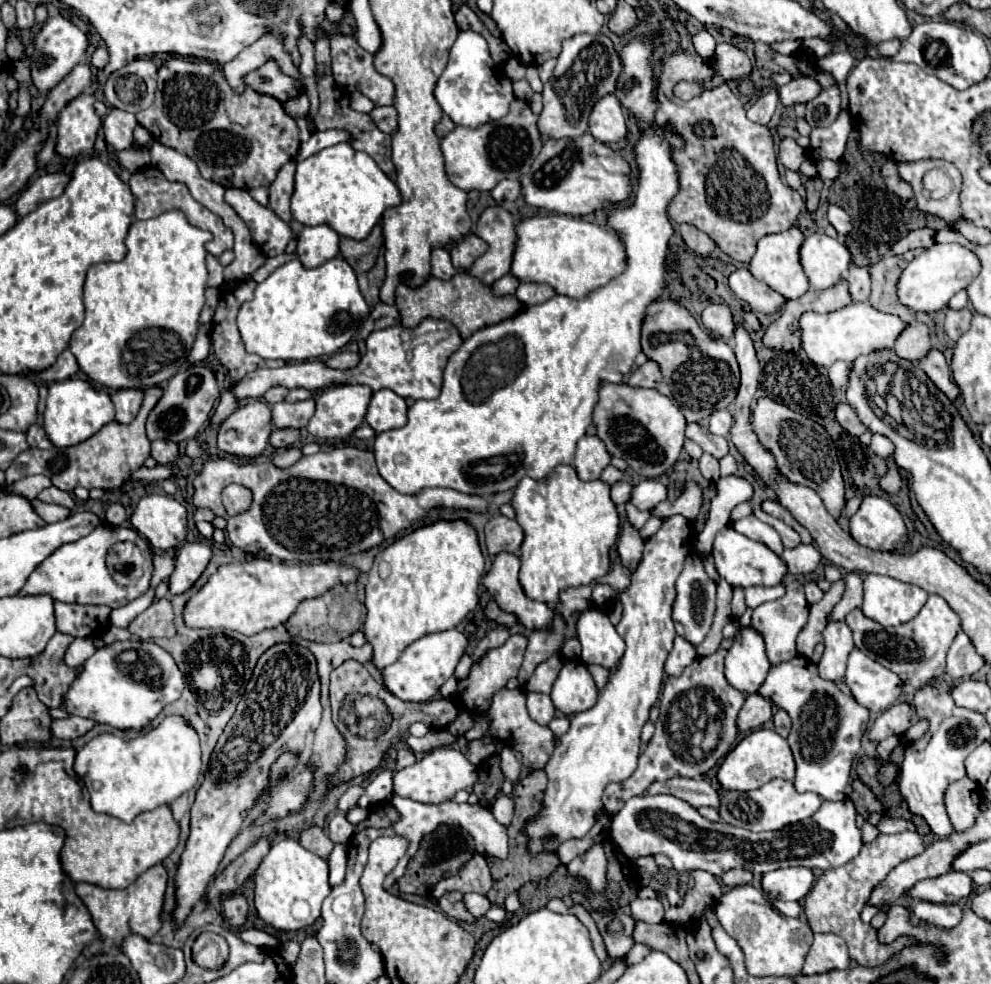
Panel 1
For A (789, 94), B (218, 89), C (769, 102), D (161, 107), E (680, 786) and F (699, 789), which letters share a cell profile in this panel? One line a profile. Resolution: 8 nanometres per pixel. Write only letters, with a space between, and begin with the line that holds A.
A
B D
C
E F

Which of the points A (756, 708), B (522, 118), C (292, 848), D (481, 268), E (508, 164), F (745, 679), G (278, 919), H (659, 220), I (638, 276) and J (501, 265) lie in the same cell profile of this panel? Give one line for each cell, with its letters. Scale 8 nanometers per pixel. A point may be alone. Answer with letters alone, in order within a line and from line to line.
A
B E
C G
D J
F
H I

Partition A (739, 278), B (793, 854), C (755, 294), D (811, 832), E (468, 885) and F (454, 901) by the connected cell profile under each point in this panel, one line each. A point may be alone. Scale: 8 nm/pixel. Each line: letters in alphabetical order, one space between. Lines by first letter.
A C
B D
E
F

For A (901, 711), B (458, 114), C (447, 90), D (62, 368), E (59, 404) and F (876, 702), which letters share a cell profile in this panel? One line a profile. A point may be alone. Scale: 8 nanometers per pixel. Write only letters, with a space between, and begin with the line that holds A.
A
B C
D
E
F

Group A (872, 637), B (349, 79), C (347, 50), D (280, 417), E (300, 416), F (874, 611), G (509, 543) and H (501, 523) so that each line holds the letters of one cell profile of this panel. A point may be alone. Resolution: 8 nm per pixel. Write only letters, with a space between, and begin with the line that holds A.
A
B C
D E
F
G H

